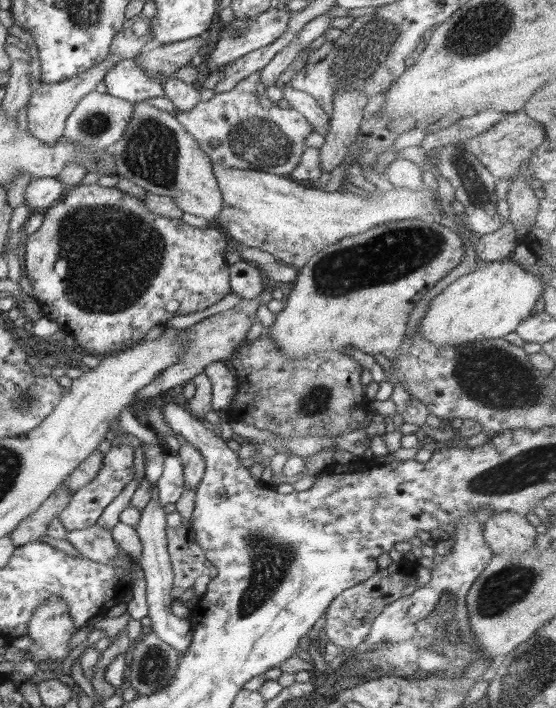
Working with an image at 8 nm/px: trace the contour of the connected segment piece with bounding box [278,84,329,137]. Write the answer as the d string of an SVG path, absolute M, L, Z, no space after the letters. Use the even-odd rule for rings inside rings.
M290 84L278 86L284 90L284 97L289 101L290 107L301 112L313 127L313 132L326 137L329 128L329 114L321 104L305 92L292 88Z

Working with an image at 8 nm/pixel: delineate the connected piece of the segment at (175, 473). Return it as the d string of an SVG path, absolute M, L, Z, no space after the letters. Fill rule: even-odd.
M167 452L163 460L163 474L155 483L158 491L158 502L164 508L167 504L174 504L184 493L184 466L176 453Z

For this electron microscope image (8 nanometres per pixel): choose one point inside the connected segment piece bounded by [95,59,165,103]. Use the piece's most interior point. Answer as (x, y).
(126, 81)

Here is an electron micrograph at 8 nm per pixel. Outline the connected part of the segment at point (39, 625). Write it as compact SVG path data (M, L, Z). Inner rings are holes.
M55 594L32 613L27 635L34 640L34 644L25 650L25 654L36 663L58 664L70 654L68 642L76 631L68 603Z

